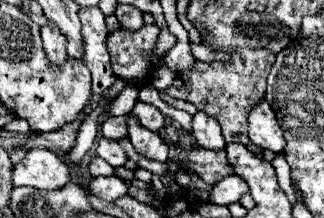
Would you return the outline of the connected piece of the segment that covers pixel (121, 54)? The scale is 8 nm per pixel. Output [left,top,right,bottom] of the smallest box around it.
[108,24,160,84]

